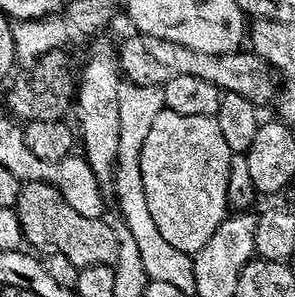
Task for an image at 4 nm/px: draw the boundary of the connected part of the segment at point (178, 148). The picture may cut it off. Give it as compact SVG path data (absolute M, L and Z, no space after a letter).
M164 110L155 117L143 141L141 176L151 218L175 249L197 251L226 218L227 173L233 156L212 115L186 117Z

